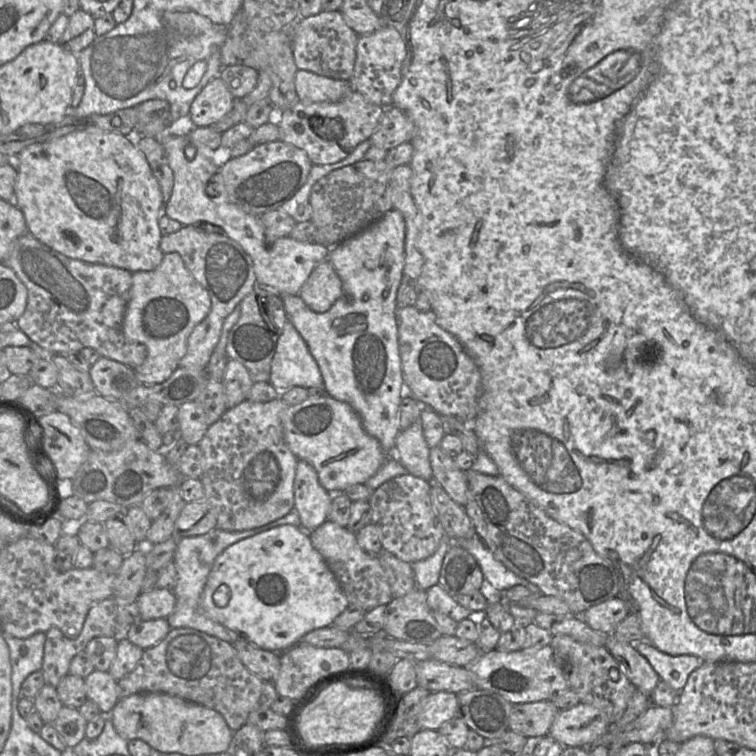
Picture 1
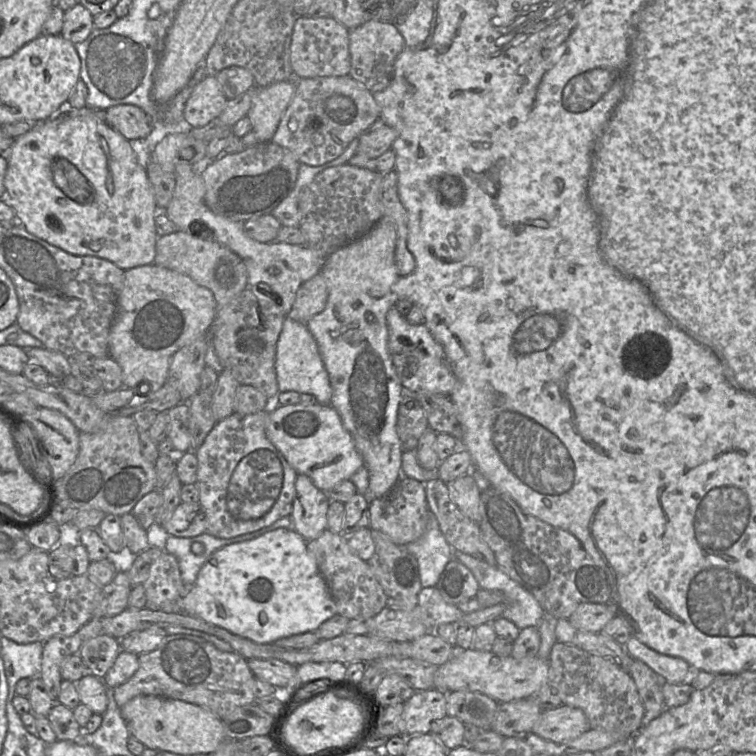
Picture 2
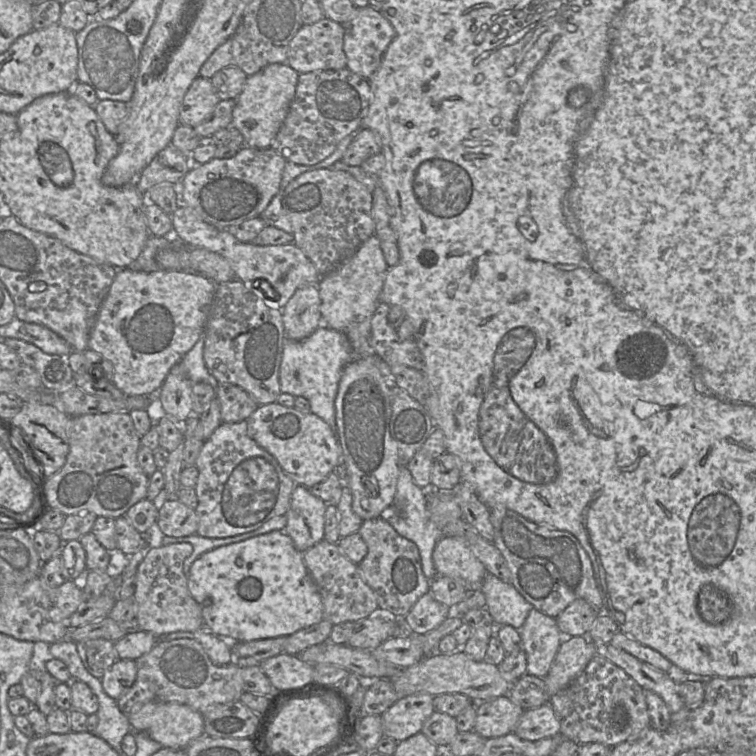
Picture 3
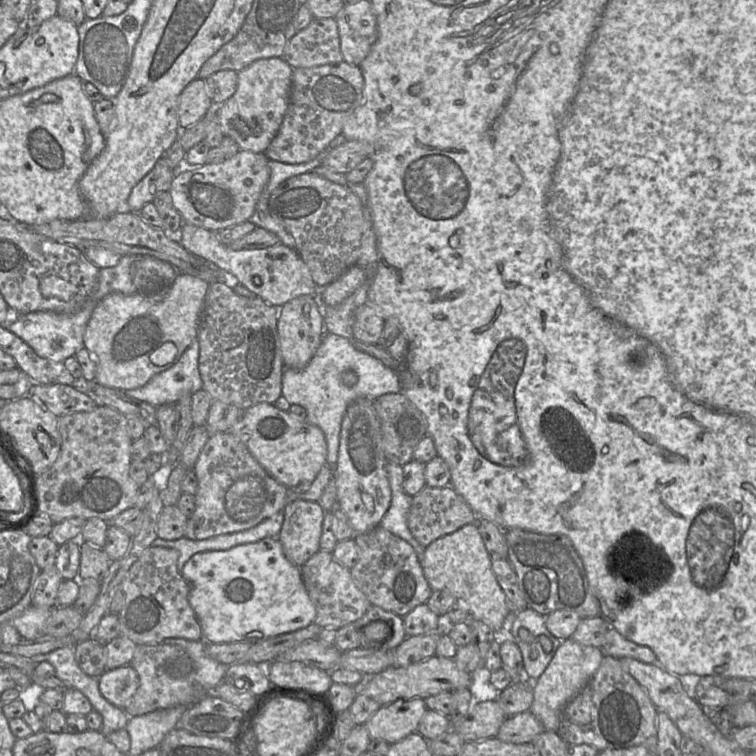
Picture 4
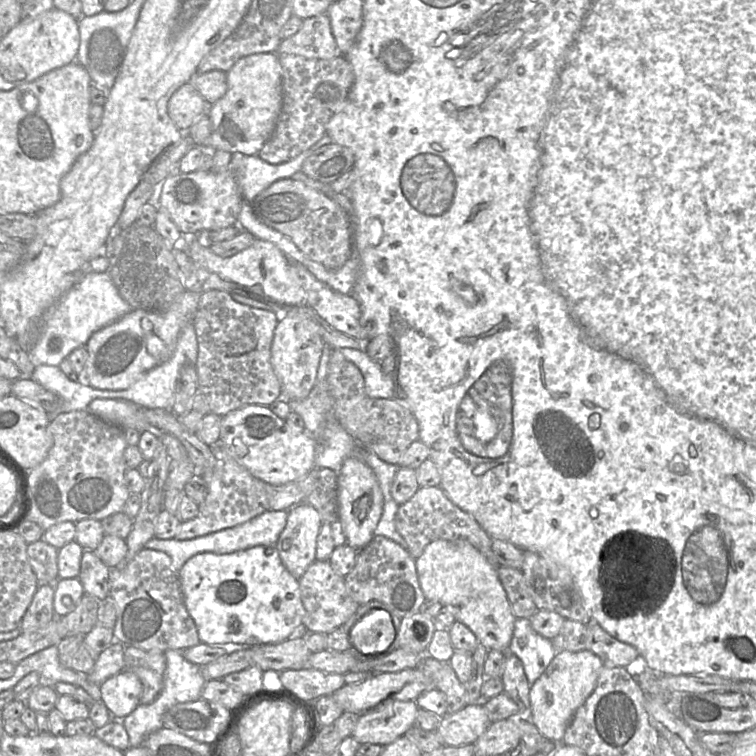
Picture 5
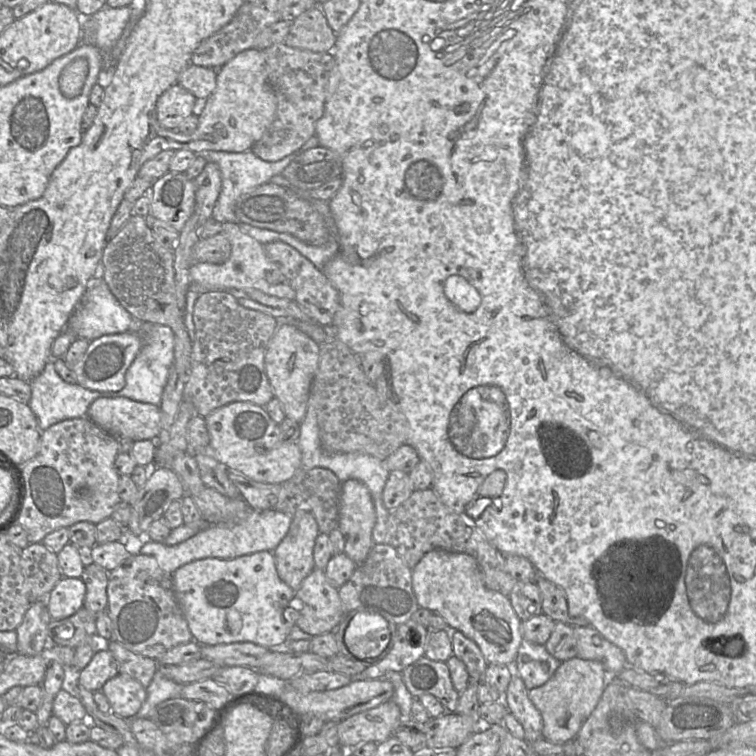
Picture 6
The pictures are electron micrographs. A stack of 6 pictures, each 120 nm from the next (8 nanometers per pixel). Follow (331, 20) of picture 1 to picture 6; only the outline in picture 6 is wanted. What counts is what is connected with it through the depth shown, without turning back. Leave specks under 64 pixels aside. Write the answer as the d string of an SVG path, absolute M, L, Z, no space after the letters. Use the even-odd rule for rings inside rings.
M315 6L291 22L285 45L317 53L332 52L337 35L330 28L326 16Z

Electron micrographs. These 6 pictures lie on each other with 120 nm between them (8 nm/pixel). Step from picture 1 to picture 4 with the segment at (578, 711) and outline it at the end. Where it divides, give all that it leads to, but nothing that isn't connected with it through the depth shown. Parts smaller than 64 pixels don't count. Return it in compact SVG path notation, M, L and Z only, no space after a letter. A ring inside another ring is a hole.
M531 711L508 717L501 725L496 738L513 744L530 743L543 733L545 727Z

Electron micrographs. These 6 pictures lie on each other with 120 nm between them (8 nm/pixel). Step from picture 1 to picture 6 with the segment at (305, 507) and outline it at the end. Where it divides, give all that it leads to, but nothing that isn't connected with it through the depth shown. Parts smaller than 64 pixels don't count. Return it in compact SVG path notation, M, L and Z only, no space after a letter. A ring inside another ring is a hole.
M297 511L287 534L273 551L279 578L295 591L315 568L313 550L319 533L314 515Z

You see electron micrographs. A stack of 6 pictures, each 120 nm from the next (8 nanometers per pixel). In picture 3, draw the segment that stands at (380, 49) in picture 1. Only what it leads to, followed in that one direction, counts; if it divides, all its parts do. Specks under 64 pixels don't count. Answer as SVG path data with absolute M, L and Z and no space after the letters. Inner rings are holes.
M370 5L357 8L353 16L341 23L344 28L343 50L347 57L347 68L364 79L369 79L379 68L383 55L395 37L390 22Z

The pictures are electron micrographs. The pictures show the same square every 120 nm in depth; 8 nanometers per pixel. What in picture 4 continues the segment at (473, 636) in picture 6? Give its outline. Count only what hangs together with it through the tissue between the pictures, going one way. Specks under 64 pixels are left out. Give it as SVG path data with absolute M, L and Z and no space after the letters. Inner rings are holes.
M477 523L465 525L457 531L430 543L425 548L421 567L432 591L443 590L450 592L457 601L463 601L466 604L470 619L479 620L488 625L493 631L498 633L497 639L505 637L508 615L511 611L509 610L506 596L492 571L491 558L480 536Z

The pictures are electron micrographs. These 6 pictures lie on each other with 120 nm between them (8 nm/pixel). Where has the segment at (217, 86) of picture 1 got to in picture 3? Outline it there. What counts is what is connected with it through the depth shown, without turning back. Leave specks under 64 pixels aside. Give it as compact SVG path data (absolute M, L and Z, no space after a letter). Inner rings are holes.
M200 75L186 92L179 113L179 125L196 127L206 120L220 102L210 80Z

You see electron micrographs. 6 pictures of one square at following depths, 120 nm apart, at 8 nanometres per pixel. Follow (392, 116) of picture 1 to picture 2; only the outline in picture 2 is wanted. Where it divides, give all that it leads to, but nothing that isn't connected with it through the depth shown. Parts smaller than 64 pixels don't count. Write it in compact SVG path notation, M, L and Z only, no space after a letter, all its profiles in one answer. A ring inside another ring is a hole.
M378 118L367 130L359 136L356 154L377 159L392 148L397 132Z

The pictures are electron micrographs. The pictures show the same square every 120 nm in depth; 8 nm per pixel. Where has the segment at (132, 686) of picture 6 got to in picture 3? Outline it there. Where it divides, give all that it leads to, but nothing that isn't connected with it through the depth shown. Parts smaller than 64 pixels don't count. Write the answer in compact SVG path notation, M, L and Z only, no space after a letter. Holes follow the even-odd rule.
M118 659L101 678L102 687L108 696L118 700L130 689L136 676L137 665L135 660Z

